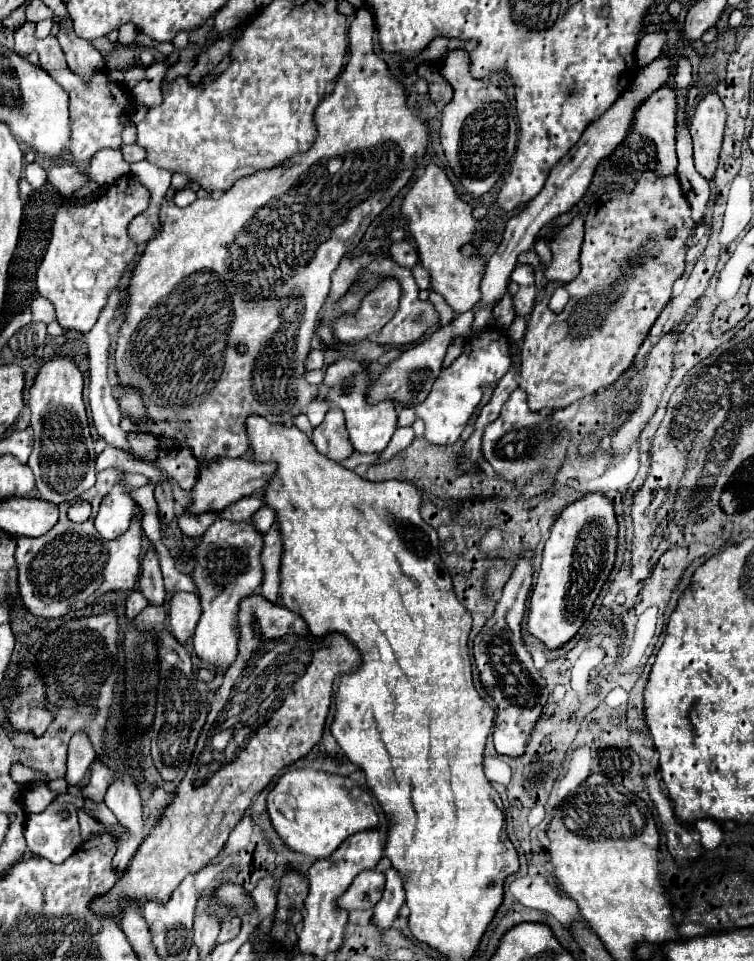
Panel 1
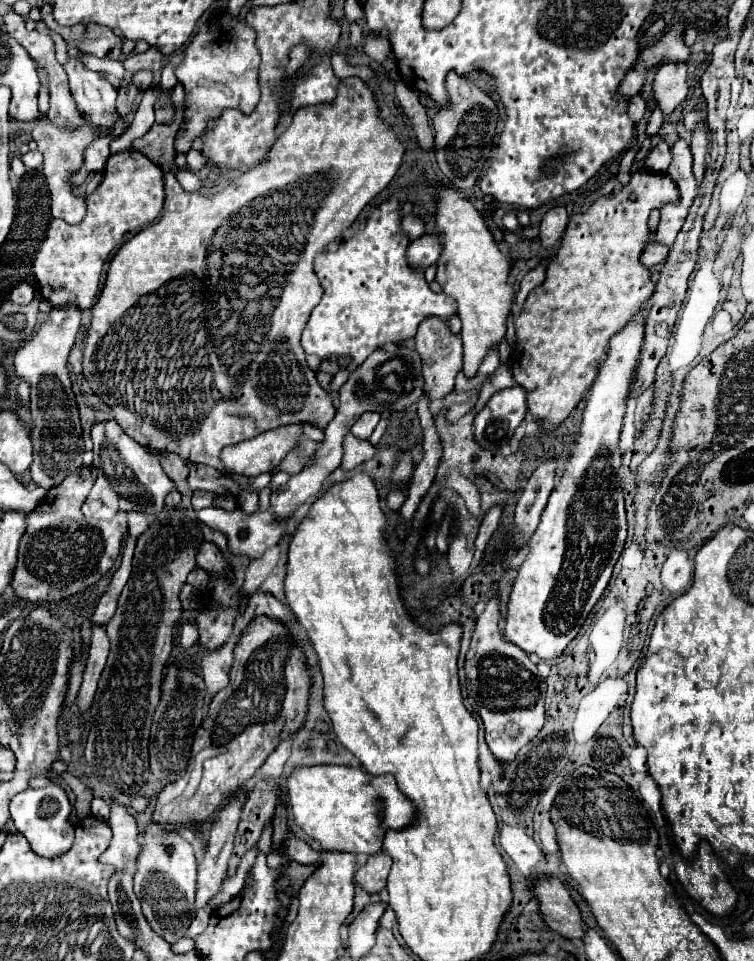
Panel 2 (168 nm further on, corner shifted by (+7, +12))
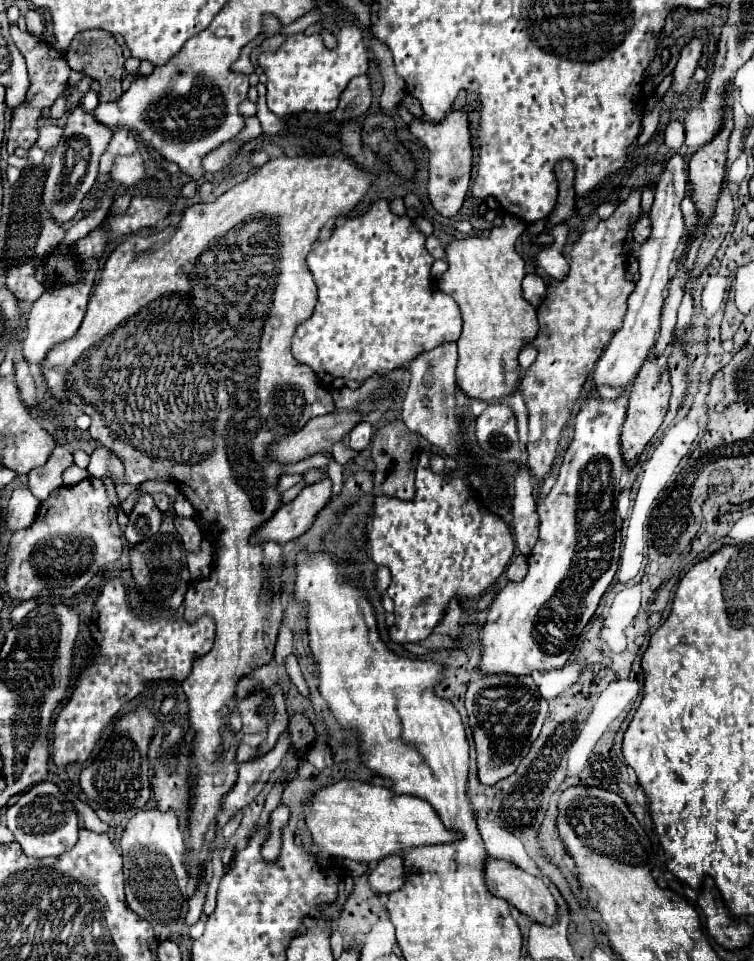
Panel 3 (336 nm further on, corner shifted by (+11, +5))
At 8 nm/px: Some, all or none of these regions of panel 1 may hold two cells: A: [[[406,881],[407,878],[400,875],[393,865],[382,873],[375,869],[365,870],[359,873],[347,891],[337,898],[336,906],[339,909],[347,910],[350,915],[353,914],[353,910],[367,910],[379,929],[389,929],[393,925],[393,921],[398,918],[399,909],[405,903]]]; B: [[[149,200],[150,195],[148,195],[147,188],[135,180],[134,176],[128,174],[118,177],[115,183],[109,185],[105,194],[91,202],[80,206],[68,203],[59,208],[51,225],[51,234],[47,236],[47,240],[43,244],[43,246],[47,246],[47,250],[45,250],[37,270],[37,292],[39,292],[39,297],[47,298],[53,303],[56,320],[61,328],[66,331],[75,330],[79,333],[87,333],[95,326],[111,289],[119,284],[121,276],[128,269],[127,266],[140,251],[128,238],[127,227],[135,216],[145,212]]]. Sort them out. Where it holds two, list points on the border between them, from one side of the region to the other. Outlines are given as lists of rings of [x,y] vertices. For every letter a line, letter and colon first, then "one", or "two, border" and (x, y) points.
A: two, border (382, 873), (384, 876), (382, 894), (372, 907), (370, 913)
B: one

